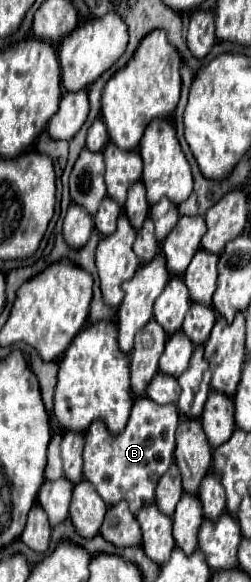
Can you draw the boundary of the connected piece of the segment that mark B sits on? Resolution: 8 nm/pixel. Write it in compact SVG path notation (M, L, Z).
M145 397L135 399L129 423L121 435L109 435L105 423L93 421L91 427L85 431L85 479L93 483L107 505L117 505L121 499L125 499L129 503L129 509L137 513L141 507L155 501L157 481L173 463L177 425L179 411L175 405L157 407L157 403Z

